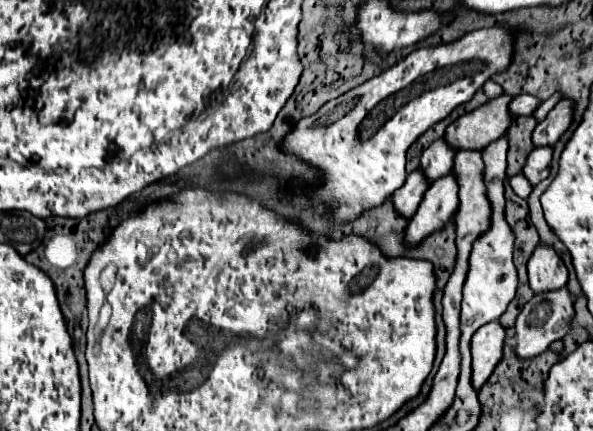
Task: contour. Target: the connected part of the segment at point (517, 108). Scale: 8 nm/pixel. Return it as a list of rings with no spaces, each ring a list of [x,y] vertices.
[[[520,94],[520,96],[514,96],[514,98],[510,100],[508,108],[510,108],[510,112],[512,112],[514,116],[524,116],[524,114],[532,114],[538,104],[540,104],[540,102],[538,102],[534,96],[528,96],[528,94],[522,96],[522,94]]]

